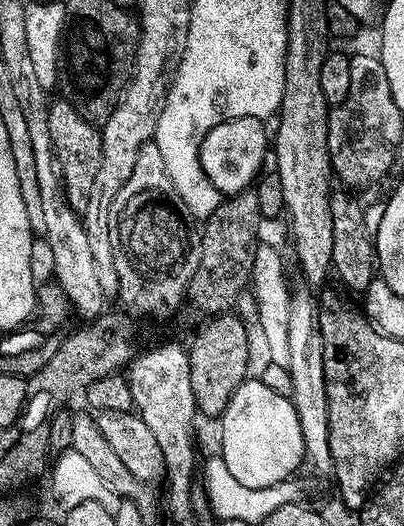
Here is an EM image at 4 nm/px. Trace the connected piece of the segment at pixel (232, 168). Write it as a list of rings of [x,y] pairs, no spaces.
[[[234,118],[233,120],[224,120],[218,126],[214,126],[206,134],[206,138],[202,138],[200,143],[200,165],[204,171],[204,176],[210,178],[210,182],[214,182],[214,186],[225,197],[237,196],[238,193],[251,189],[254,181],[261,175],[262,169],[265,167],[264,155],[270,152],[270,132],[266,129],[265,121],[258,118]]]

